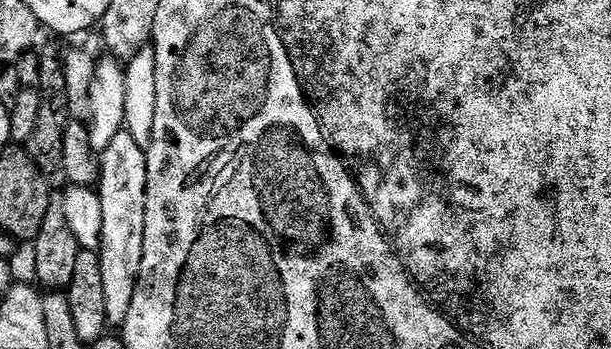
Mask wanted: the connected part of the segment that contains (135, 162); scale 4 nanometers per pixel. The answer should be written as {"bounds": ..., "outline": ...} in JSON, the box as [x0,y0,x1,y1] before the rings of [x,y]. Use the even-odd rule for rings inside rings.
{"bounds":[98,132,148,327],"outline":[[[126,132],[114,136],[110,146],[102,153],[100,161],[100,179],[98,193],[102,200],[102,240],[100,241],[100,263],[102,264],[102,284],[106,291],[106,316],[109,327],[123,327],[126,316],[130,316],[130,304],[134,300],[136,281],[140,275],[142,264],[142,244],[146,228],[146,172],[148,171],[148,155],[145,147],[134,140]]]}

